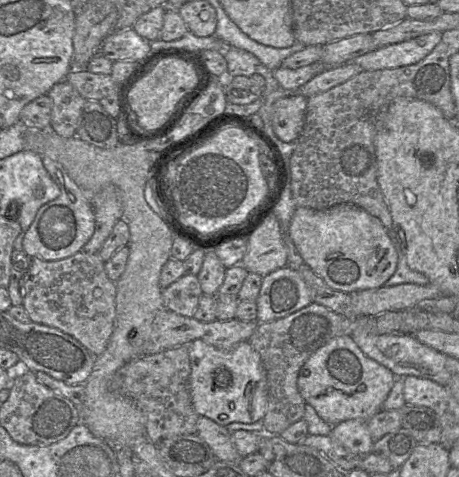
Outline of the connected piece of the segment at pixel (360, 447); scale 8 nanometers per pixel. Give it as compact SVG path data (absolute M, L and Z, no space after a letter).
M350 419L332 427L331 436L352 452L365 456L372 453L374 440L367 428L368 420Z

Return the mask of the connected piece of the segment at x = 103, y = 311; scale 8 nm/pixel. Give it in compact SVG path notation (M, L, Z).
M80 251L68 258L47 261L33 257L22 278L23 307L32 322L61 330L79 341L93 356L99 356L107 347L114 328L116 314L116 285L105 270L105 262L97 253Z

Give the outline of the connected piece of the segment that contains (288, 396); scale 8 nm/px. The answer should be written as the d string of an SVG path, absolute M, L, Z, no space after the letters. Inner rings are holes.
M311 302L283 318L258 323L249 342L260 355L267 378L267 410L263 418L262 433L280 435L291 424L303 419L306 402L298 390L297 380L301 367L317 349L333 338L351 336L354 331L376 335L399 333L402 321L402 311L359 316L351 320L323 305Z

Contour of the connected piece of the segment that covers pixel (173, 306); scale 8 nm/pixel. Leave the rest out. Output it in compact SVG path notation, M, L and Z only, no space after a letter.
M184 274L161 291L164 307L186 317L194 315L202 294L197 276L191 274Z

